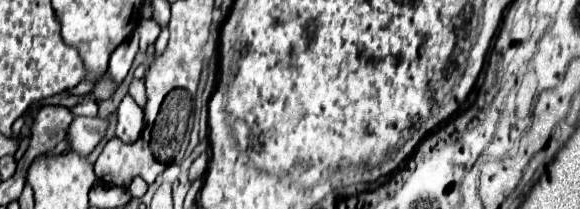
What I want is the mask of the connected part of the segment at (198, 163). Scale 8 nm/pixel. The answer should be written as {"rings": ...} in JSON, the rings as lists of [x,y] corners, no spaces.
{"rings":[[[201,154],[193,164],[191,164],[191,168],[189,168],[189,180],[197,180],[199,176],[203,176],[203,172],[205,172],[205,168],[207,168],[207,154]]]}

